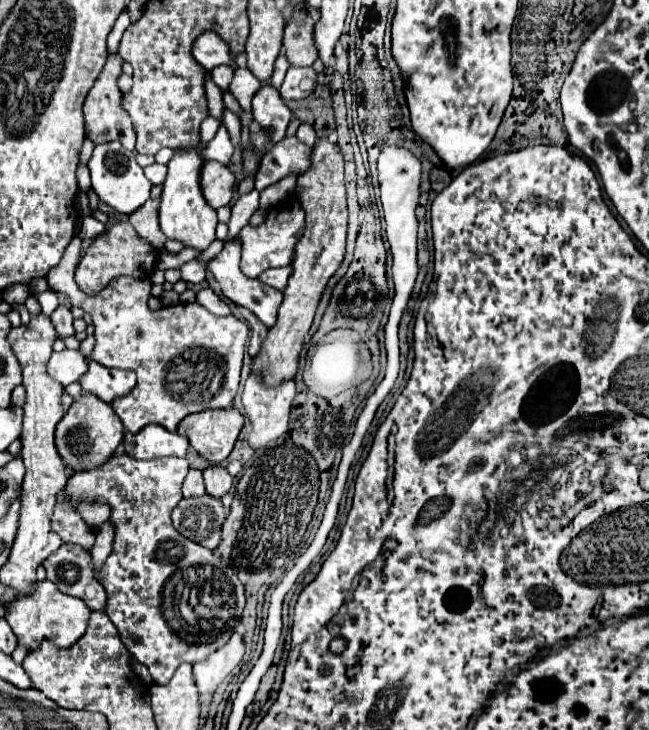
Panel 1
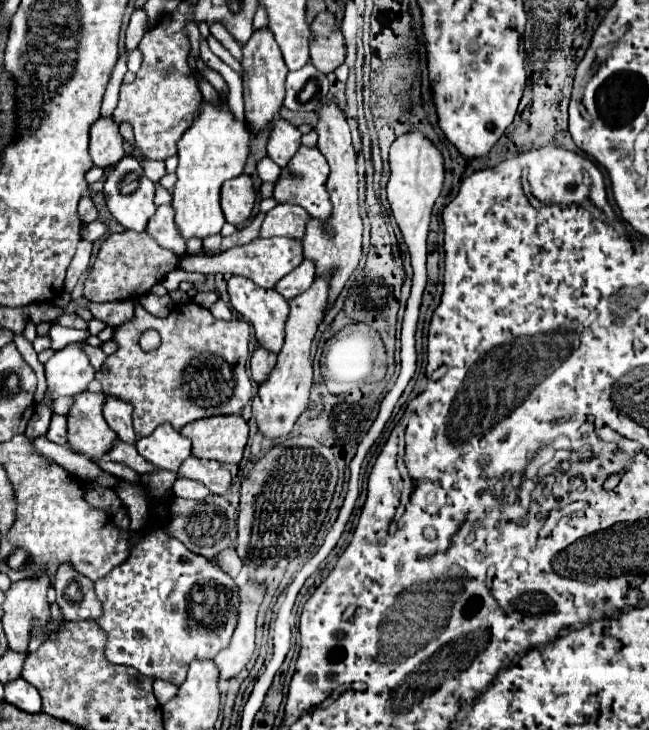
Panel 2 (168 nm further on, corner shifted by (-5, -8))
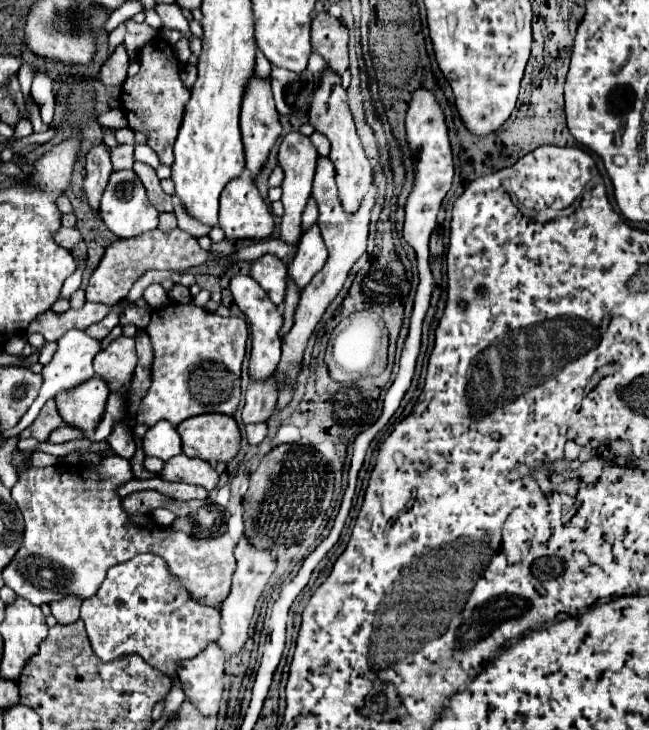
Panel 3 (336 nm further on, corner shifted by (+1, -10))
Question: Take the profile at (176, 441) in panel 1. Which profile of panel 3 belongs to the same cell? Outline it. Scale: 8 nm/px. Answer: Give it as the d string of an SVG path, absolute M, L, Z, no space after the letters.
M160 420L156 426L152 426L146 432L146 436L142 438L142 446L144 446L146 456L156 456L162 460L182 454L180 434L170 422L164 422L164 420Z

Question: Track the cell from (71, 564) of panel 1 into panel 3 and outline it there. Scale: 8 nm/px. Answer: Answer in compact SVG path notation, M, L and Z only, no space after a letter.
M64 598L64 602L52 602L50 610L52 610L52 616L58 620L58 624L72 624L78 620L80 600L78 598Z

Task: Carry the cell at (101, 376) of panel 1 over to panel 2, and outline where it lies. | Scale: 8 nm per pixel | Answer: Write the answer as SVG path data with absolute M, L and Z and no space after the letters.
M106 394L106 402L102 408L102 414L110 424L110 428L118 434L122 442L128 442L128 444L134 444L134 440L138 438L132 430L132 408L134 406L130 402L122 398L114 398L110 394Z

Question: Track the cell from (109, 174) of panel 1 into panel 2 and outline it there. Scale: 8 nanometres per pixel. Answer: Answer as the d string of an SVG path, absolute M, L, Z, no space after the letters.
M132 156L122 158L114 164L114 170L108 174L104 182L104 198L106 206L112 212L112 216L128 230L142 232L150 220L150 216L156 212L154 206L154 182L150 182L140 166L140 162Z

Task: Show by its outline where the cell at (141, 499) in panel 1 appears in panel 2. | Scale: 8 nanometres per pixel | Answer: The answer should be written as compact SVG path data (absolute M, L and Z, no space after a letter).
M154 504L150 510L152 530L130 532L130 556L94 582L96 596L104 606L104 614L96 622L102 624L108 634L106 658L110 662L134 666L144 676L162 678L180 686L192 660L212 660L230 644L238 624L240 594L236 582L222 568L218 568L212 560L190 552L180 540L168 534L168 516L158 514L156 508L158 506Z

